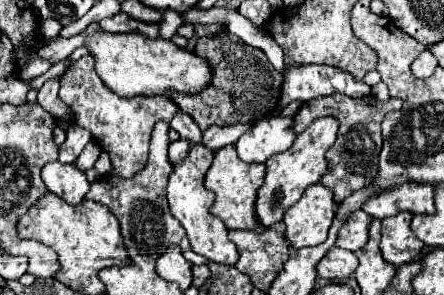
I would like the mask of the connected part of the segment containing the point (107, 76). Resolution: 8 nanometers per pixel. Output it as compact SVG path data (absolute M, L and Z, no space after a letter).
M95 33L85 43L95 57L95 69L103 83L117 95L197 95L211 85L213 67L207 59L177 47L169 39L149 39L141 33Z

